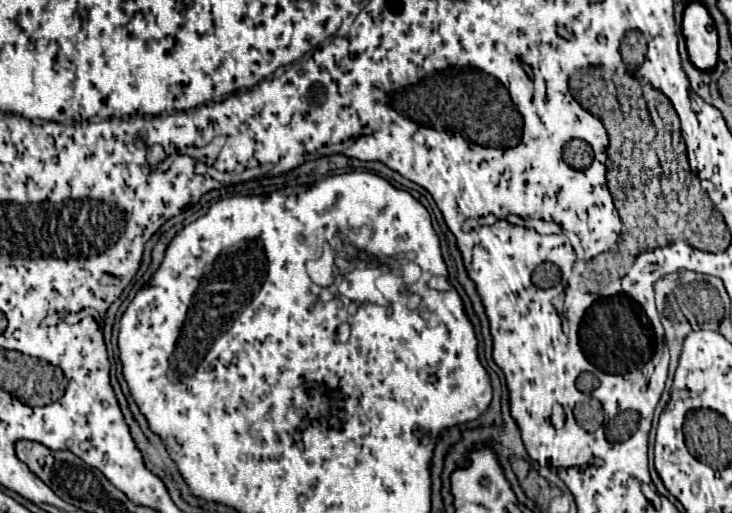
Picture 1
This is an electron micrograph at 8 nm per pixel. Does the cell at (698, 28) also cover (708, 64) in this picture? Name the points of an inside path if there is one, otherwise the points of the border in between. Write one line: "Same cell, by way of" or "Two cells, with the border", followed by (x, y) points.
Same cell, by way of (703, 49)

